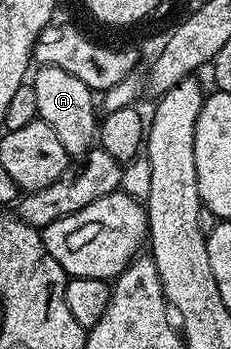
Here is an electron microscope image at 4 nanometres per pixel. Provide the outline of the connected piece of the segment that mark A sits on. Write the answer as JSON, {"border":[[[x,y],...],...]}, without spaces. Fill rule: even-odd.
{"border":[[[39,65],[37,69],[32,74],[32,85],[36,94],[38,118],[46,122],[48,128],[52,128],[52,132],[56,132],[56,137],[60,140],[60,144],[64,144],[67,154],[85,155],[96,138],[95,91],[89,90],[84,80],[76,80],[72,72],[64,72],[64,68]]]}

